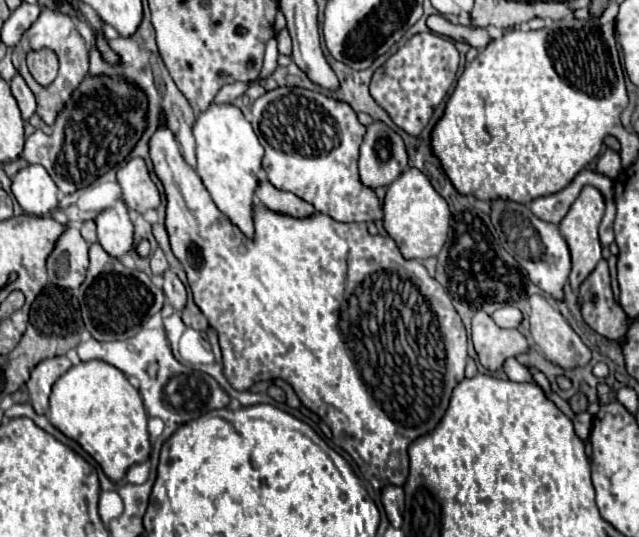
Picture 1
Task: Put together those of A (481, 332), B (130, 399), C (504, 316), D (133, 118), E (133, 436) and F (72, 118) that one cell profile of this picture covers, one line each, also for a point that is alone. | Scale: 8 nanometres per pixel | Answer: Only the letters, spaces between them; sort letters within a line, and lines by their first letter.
A
B E
C
D F

